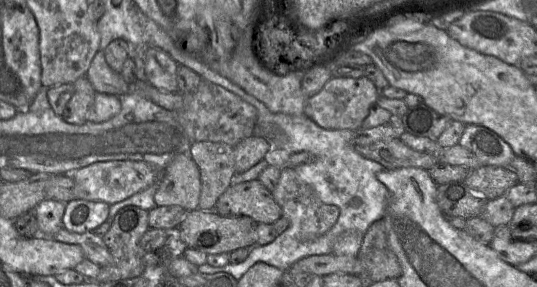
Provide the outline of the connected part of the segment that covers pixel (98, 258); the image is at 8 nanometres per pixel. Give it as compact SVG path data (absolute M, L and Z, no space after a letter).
M62 227L52 238L56 241L80 246L86 258L100 267L112 264L113 257L102 236L93 231L74 233Z

